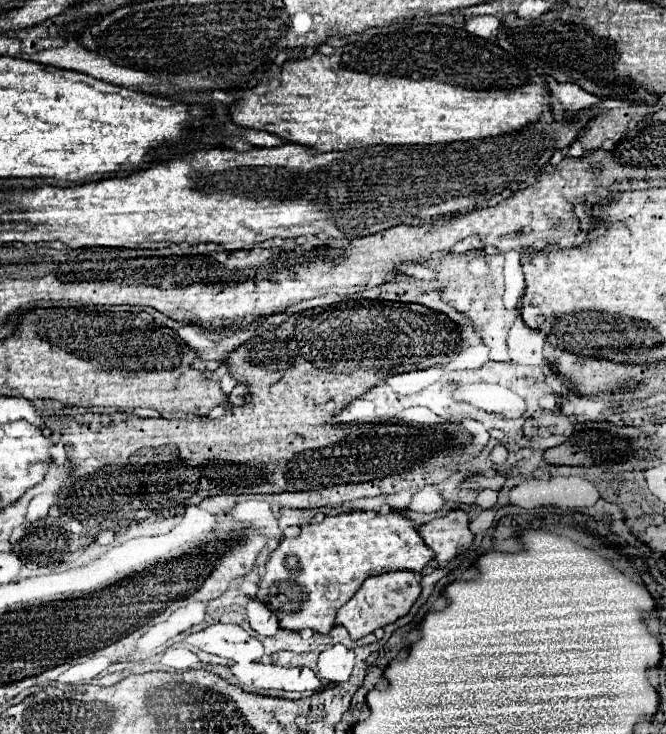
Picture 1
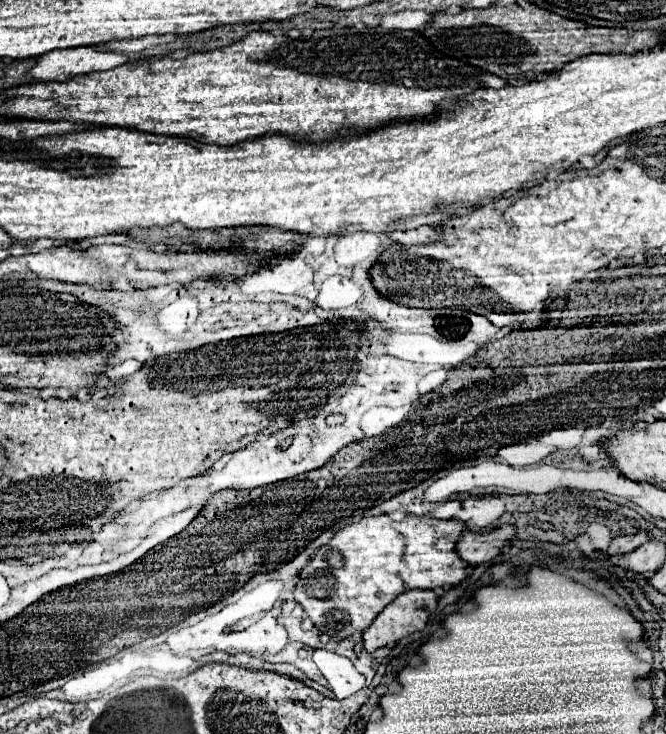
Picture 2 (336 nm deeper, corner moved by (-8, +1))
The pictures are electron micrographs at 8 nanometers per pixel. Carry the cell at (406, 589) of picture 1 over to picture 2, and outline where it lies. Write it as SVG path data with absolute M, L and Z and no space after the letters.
M410 589L402 595L398 595L376 619L374 623L362 633L364 637L364 649L368 653L386 647L388 643L398 643L402 637L408 637L416 631L422 631L430 619L430 615L436 611L438 605L438 595L434 591L426 591L426 589Z

